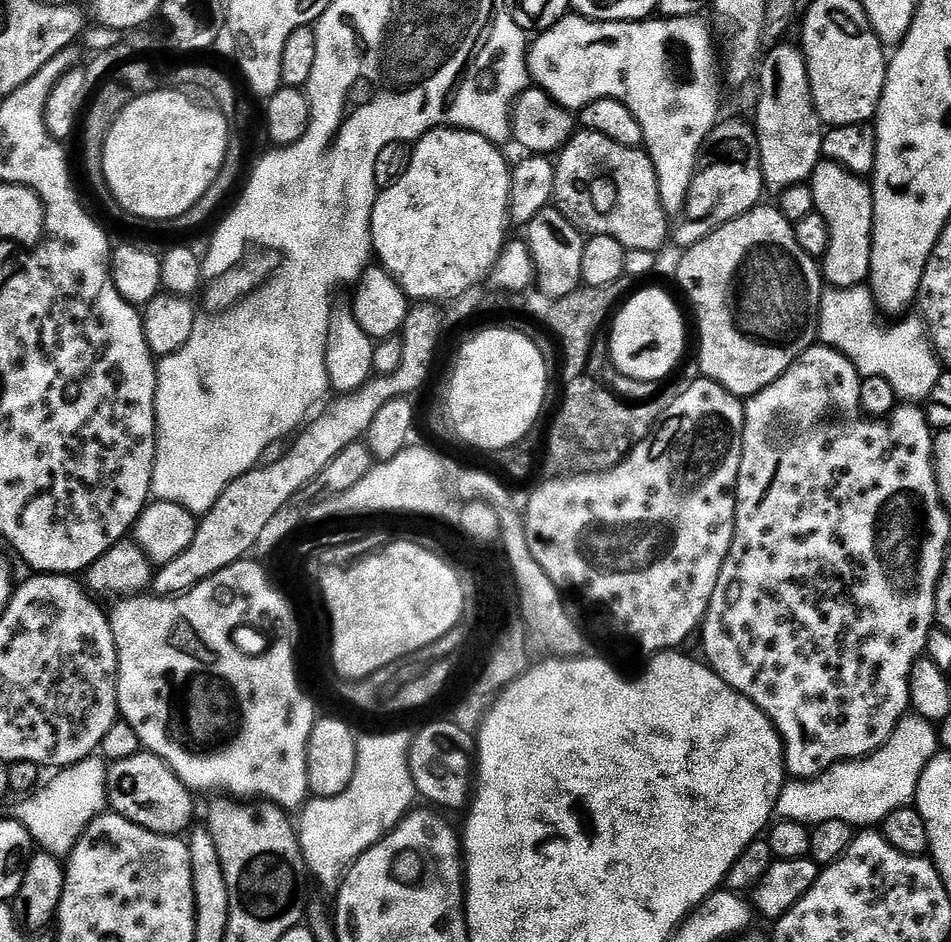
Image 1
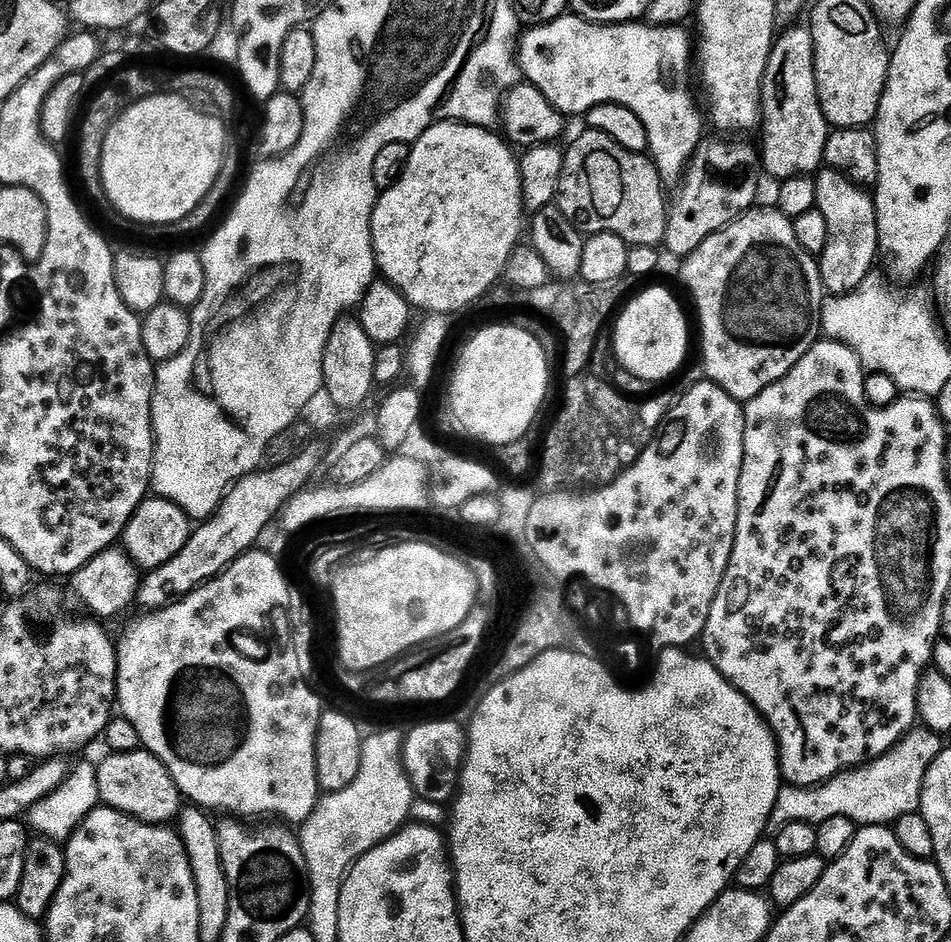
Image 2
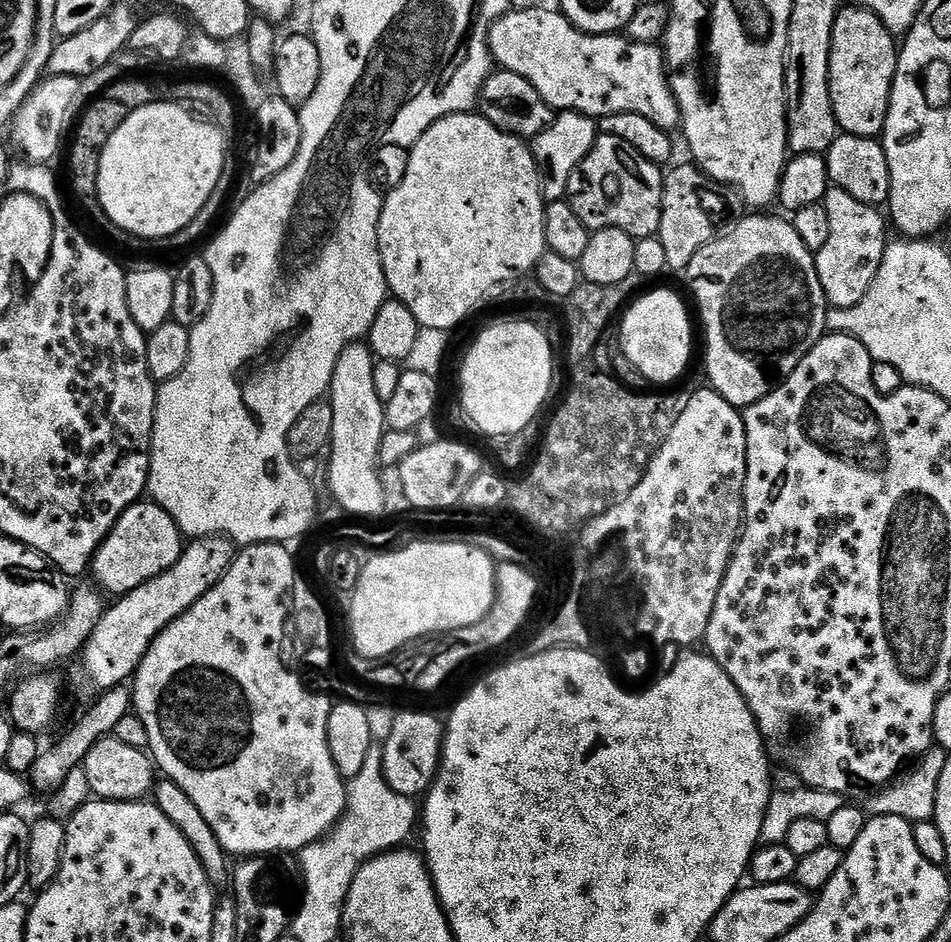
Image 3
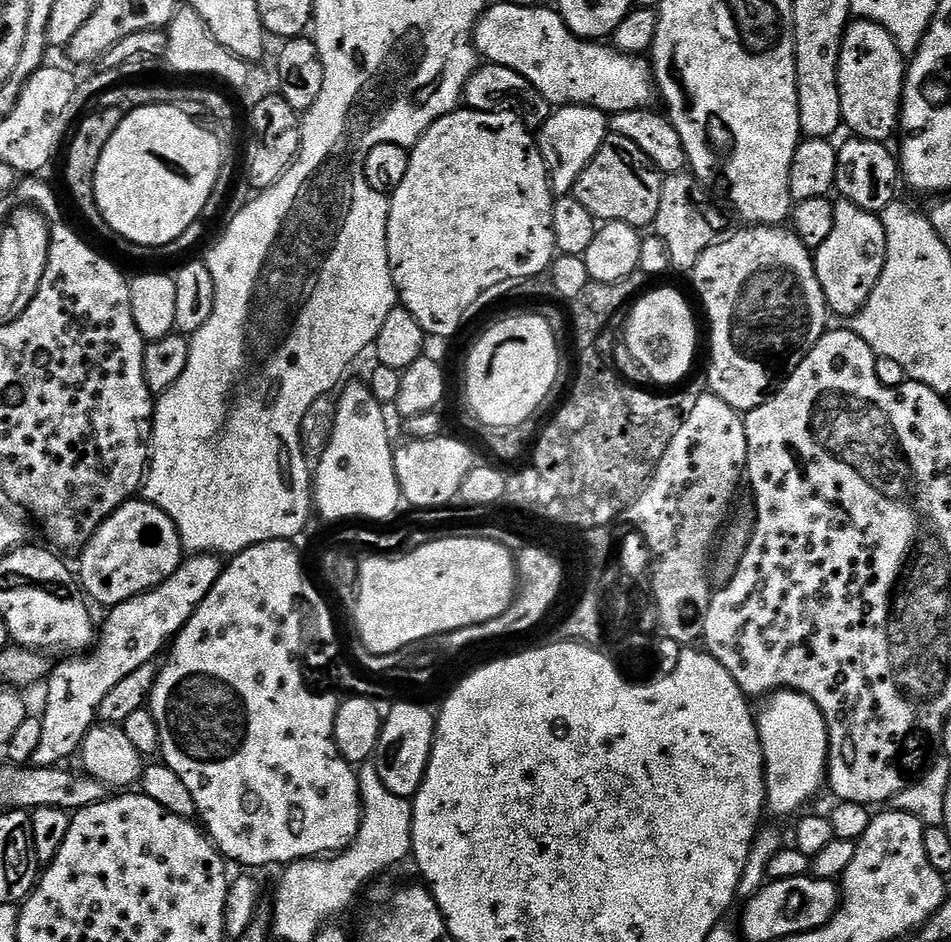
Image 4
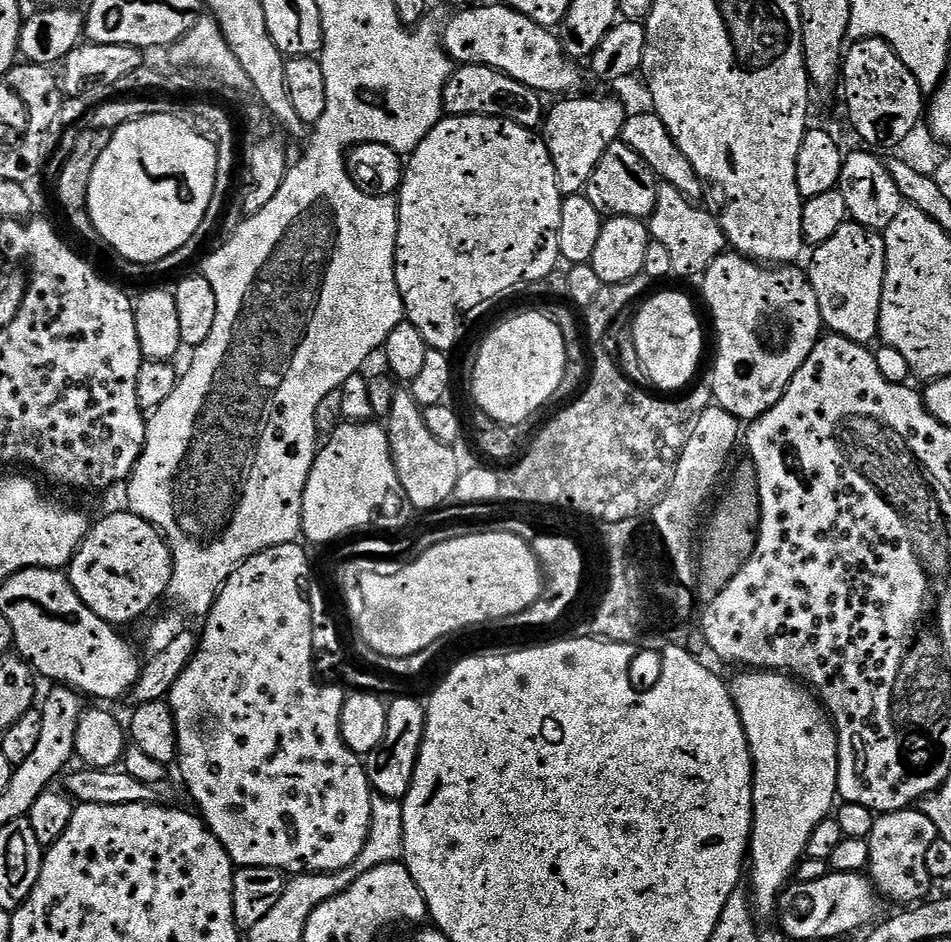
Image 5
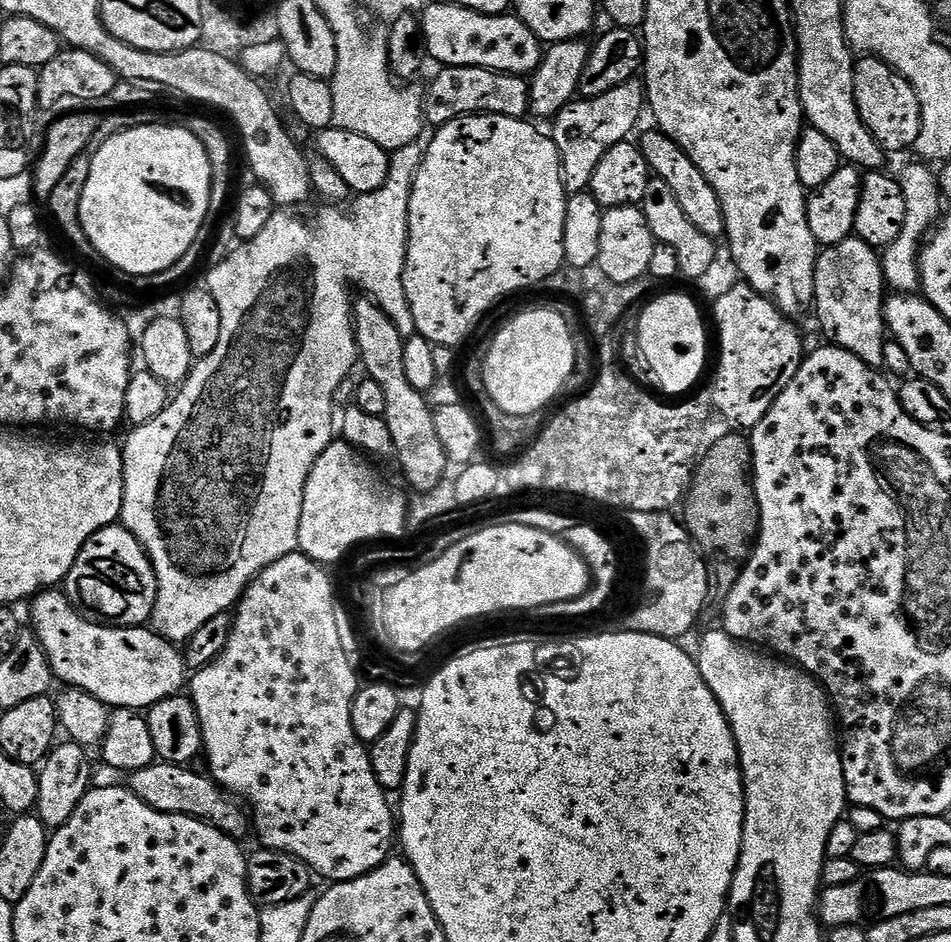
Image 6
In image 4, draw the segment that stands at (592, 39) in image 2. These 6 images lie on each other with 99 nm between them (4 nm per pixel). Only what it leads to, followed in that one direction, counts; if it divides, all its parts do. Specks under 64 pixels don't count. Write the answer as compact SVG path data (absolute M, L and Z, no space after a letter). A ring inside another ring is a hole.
M493 3L474 33L477 53L487 63L506 66L534 86L553 106L597 108L605 114L648 108L654 100L649 61L617 52L615 47L575 36L559 11L527 8L524 4Z

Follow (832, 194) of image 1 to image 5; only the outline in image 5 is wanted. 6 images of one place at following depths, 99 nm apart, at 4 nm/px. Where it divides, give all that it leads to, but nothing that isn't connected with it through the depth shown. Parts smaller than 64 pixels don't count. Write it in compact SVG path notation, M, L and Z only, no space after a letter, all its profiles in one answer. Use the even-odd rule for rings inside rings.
M849 222L838 226L838 231L835 232L834 238L830 238L830 242L822 242L815 245L814 251L816 252L812 256L812 265L807 265L806 271L808 274L808 281L812 284L814 294L818 298L818 306L820 307L820 319L823 327L827 329L829 333L837 336L844 336L848 340L853 340L855 344L863 344L865 346L871 345L871 340L877 339L878 331L880 329L880 303L882 302L882 286L884 285L884 275L886 274L886 245L884 245L883 235L879 231L864 228L860 224L855 222Z

